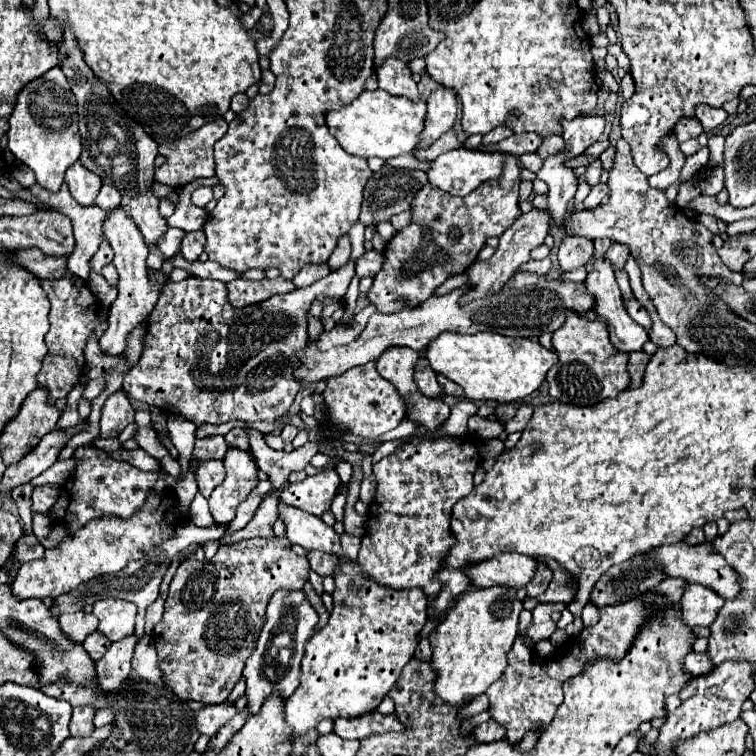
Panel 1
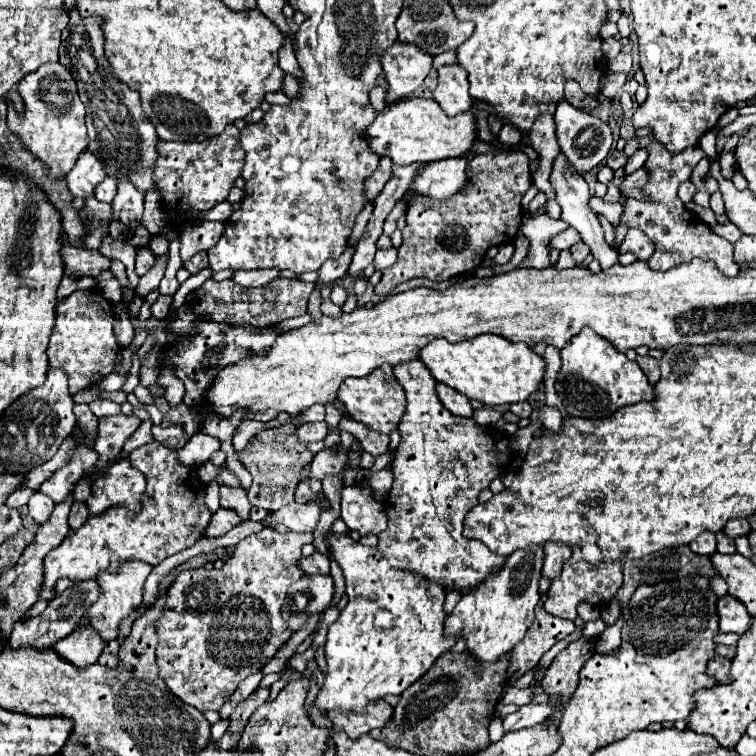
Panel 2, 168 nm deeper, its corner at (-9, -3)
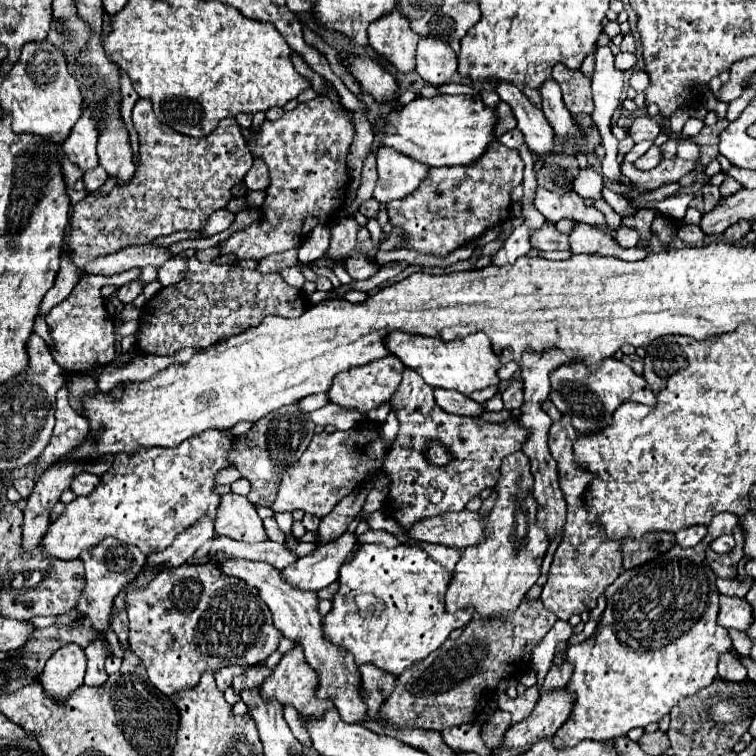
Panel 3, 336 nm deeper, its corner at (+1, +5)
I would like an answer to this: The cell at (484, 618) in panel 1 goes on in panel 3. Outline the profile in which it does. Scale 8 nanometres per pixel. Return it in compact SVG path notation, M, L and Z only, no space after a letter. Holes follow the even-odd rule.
M524 452L510 454L502 460L500 480L494 490L496 502L486 518L482 544L464 548L460 562L454 568L454 576L446 592L448 610L472 606L484 618L512 612L540 576L540 566L548 550L548 536L542 528L538 528L538 502L532 496L534 476L530 472L530 460Z

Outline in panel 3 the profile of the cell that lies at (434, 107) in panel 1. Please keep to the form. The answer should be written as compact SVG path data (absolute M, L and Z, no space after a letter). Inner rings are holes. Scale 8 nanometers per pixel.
M420 38L416 50L416 72L432 86L440 86L450 82L456 72L456 52L444 40Z

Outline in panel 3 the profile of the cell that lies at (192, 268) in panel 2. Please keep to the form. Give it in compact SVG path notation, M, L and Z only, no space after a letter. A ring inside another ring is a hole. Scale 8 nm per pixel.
M182 252L178 258L174 258L172 262L168 260L160 270L158 270L158 282L162 286L172 286L172 284L178 284L180 278L184 276L186 272L186 264L188 264L188 258L186 258L186 252Z

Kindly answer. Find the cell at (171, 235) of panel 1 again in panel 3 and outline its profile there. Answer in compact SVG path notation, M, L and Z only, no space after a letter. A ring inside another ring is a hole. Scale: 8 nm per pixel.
M130 282L130 284L124 284L120 290L118 290L118 300L122 300L122 304L132 304L136 300L136 296L142 292L142 284L140 282Z

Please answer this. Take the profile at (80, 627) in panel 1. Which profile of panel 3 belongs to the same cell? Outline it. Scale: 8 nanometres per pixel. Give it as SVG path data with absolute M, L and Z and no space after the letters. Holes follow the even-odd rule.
M66 644L50 660L40 676L44 692L58 702L66 704L70 694L82 686L86 674L86 654L76 644Z

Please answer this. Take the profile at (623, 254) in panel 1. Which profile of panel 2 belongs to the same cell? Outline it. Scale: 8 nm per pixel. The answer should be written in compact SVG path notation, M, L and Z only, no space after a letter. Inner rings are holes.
M632 228L632 230L628 230L628 234L626 234L624 242L620 244L618 252L620 254L632 252L638 260L648 260L652 256L652 252L654 252L654 244L640 230Z

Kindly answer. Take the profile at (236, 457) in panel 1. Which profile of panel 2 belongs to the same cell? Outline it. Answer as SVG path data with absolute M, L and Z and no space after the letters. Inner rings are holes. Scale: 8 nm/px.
M220 508L220 510L212 516L212 520L210 520L204 536L224 536L224 534L226 534L228 530L232 530L236 524L240 524L240 516L236 516L236 512L230 512L230 508L228 508L228 510L226 510L226 508Z

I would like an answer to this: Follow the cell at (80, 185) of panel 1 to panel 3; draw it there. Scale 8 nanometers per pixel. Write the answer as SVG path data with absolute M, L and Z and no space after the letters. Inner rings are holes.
M84 112L70 130L70 136L64 140L62 150L82 170L92 170L98 166L96 140L98 140L96 120L90 116L90 112Z

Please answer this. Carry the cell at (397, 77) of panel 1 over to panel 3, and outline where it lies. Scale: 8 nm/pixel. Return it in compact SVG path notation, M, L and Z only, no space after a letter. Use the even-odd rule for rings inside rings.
M396 8L368 28L370 46L384 56L398 72L408 74L416 64L416 44L420 36L410 28L410 20Z

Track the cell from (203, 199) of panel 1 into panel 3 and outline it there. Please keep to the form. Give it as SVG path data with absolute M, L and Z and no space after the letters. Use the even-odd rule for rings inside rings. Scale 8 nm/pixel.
M140 98L132 110L132 122L140 140L140 160L136 164L136 172L130 184L126 184L126 188L114 186L108 196L92 192L72 208L72 220L66 232L68 242L64 250L68 250L70 262L82 272L82 276L86 274L86 264L98 256L108 256L110 252L118 252L128 246L146 244L152 242L152 238L156 236L168 236L176 230L202 230L212 212L226 208L226 204L232 198L232 188L244 180L254 160L242 136L242 130L234 118L222 120L216 132L212 132L206 138L190 138L158 122L150 100Z

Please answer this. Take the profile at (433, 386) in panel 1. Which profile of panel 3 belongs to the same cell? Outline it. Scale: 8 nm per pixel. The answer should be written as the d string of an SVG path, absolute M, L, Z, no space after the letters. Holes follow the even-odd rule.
M434 390L436 404L448 412L448 414L458 414L458 416L482 416L486 410L482 404L474 402L468 396L462 396L460 392L450 392L450 390Z

